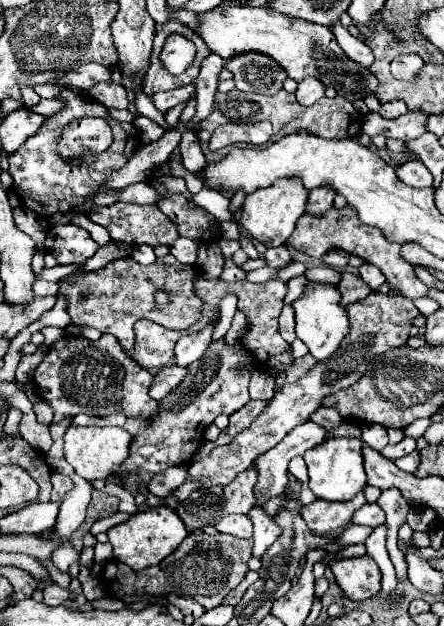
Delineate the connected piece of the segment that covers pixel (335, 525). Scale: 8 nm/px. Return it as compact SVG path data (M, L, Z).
M359 492L351 502L323 502L315 500L301 508L301 516L305 518L307 526L317 534L331 534L345 528L351 522L355 510L365 504L363 492Z

